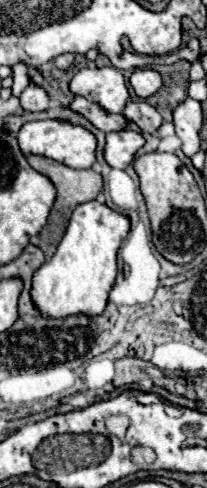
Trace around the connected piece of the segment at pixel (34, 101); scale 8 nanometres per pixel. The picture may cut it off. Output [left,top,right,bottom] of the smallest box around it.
[20,84,50,112]

